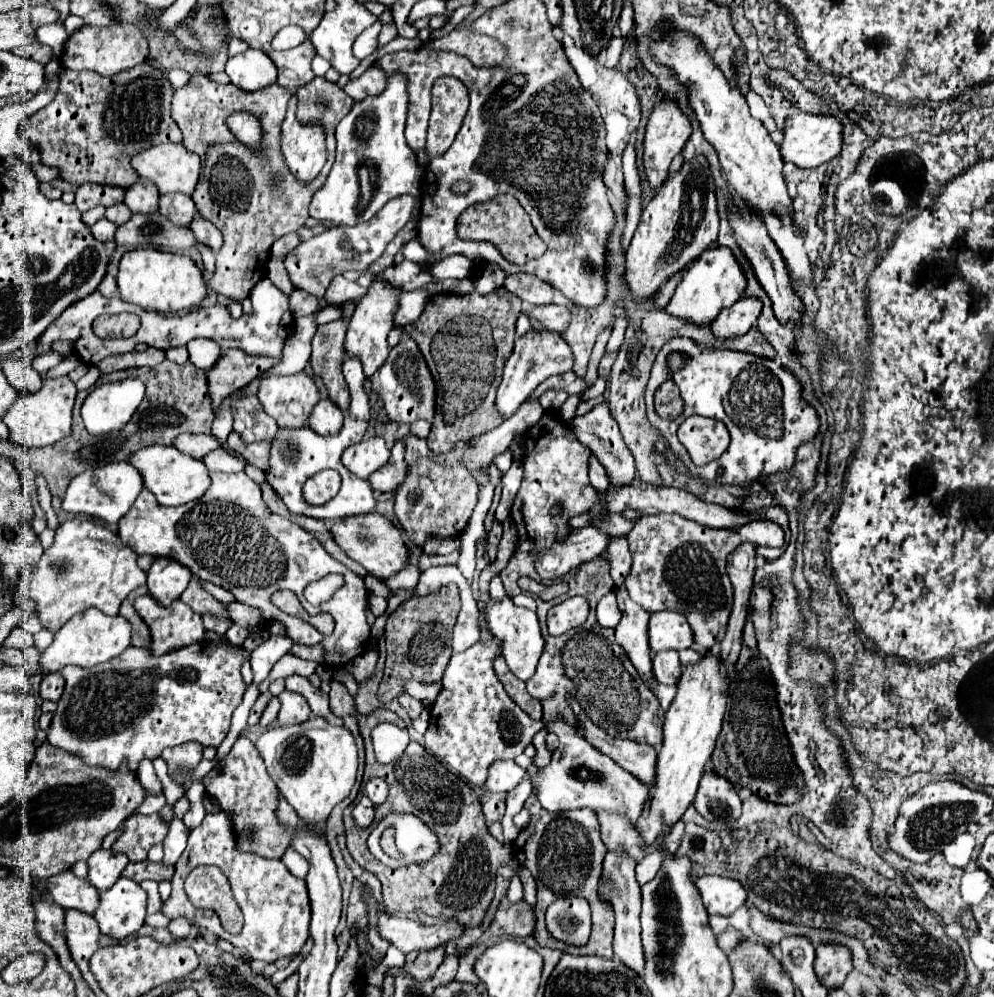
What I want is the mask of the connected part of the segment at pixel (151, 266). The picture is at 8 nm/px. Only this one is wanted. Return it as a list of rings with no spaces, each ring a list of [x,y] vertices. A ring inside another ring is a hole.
[[[152,247],[128,251],[120,261],[120,271],[116,281],[122,301],[140,305],[146,311],[156,311],[156,313],[188,311],[192,307],[198,307],[208,295],[208,285],[204,281],[204,275],[188,255],[164,253]]]

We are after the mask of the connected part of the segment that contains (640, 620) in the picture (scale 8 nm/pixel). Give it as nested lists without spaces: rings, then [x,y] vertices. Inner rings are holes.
[[[618,587],[618,605],[622,607],[624,615],[622,621],[616,625],[616,641],[624,647],[626,655],[630,657],[632,665],[644,679],[654,679],[652,675],[652,655],[648,643],[648,621],[650,613],[638,607],[638,603],[630,601],[626,587]]]

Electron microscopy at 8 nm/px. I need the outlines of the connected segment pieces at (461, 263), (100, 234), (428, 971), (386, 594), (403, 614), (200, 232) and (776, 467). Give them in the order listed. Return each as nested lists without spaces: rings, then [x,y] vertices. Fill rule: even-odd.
[[[460,253],[448,255],[432,267],[434,279],[440,279],[440,277],[466,277],[470,273],[472,273],[472,261],[466,255],[460,255]]]
[[[102,217],[100,221],[96,221],[96,223],[90,227],[92,235],[94,235],[98,241],[112,241],[114,235],[116,235],[116,229],[118,229],[118,225],[112,223],[112,221],[108,221],[106,217]]]
[[[440,947],[438,951],[418,953],[418,957],[412,963],[406,963],[402,967],[402,973],[412,975],[412,979],[416,979],[416,981],[426,981],[426,979],[430,979],[430,975],[434,975],[434,971],[442,963],[444,955],[446,955],[444,947]]]
[[[367,575],[363,578],[367,591],[374,596],[380,596],[389,600],[393,596],[393,592],[390,591],[379,579],[376,579],[372,575]]]
[[[446,585],[438,593],[426,595],[426,597],[410,597],[404,601],[388,619],[386,623],[386,669],[384,669],[384,679],[380,683],[378,699],[384,703],[390,703],[392,699],[404,695],[404,681],[416,679],[420,683],[434,683],[440,681],[446,665],[452,657],[452,627],[456,623],[460,611],[460,591],[456,585]]]
[[[196,215],[194,221],[192,221],[192,225],[190,225],[190,229],[192,229],[194,237],[196,237],[202,245],[206,245],[210,251],[214,251],[214,253],[220,251],[224,239],[222,239],[222,233],[220,233],[210,221],[206,221],[206,219],[202,219],[200,215]]]
[[[672,337],[666,347],[660,349],[652,365],[650,381],[646,387],[646,411],[650,423],[658,427],[662,437],[668,441],[674,459],[680,461],[694,477],[706,483],[738,485],[740,489],[750,491],[756,481],[790,471],[796,463],[798,449],[818,435],[820,417],[816,409],[804,399],[802,391],[802,381],[782,363],[774,363],[774,359],[732,349],[710,349],[688,337]],[[672,351],[690,355],[688,365],[676,373],[668,373],[666,369],[666,355]],[[670,377],[678,385],[684,399],[684,411],[674,421],[660,419],[654,411],[654,393]],[[692,415],[720,419],[732,437],[726,455],[702,467],[696,467],[690,461],[686,449],[676,437],[680,423]]]

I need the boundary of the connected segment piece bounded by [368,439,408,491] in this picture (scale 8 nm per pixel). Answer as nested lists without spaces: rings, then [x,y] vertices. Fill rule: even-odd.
[[[400,439],[392,447],[392,457],[388,463],[378,469],[374,475],[370,475],[370,487],[374,491],[394,491],[400,487],[400,483],[406,479],[408,473],[408,463],[406,463],[406,443]]]

